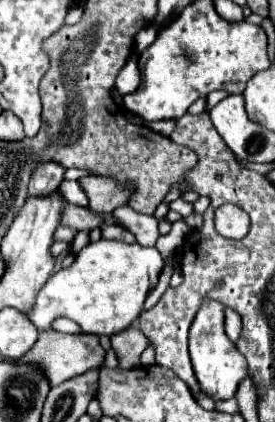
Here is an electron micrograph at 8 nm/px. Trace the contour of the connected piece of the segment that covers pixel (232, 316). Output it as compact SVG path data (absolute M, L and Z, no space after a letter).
M226 309L224 327L226 327L226 335L236 343L240 337L240 315L234 309Z

